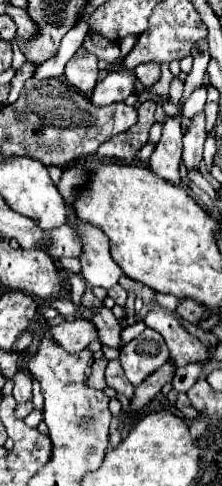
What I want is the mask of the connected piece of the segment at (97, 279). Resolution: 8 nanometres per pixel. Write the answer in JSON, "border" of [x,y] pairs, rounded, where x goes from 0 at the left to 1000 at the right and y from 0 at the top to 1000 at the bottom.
{"border":[[[306,430],[315,463],[342,467],[378,492],[378,521],[360,525],[369,570],[414,591],[468,591],[468,595],[514,591],[550,562],[541,562],[541,549],[495,529],[486,488],[468,488],[468,479],[450,479],[450,471],[351,455],[324,438],[333,434]]]}

